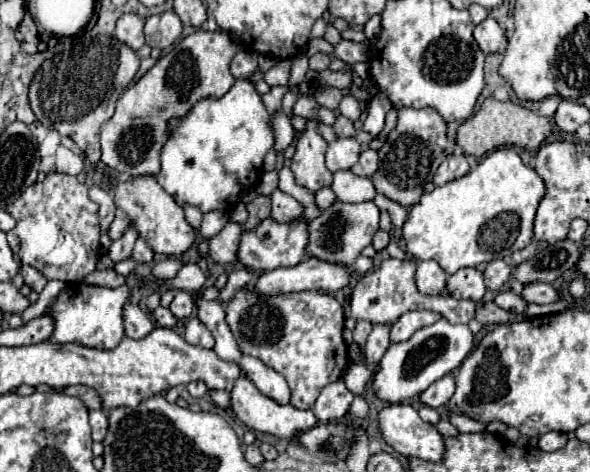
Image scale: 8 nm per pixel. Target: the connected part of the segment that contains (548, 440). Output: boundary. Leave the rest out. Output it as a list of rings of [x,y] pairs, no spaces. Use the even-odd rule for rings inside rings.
[[[546,433],[540,437],[538,441],[538,447],[544,449],[544,451],[556,451],[556,449],[562,449],[564,445],[568,443],[568,435],[566,433]]]

